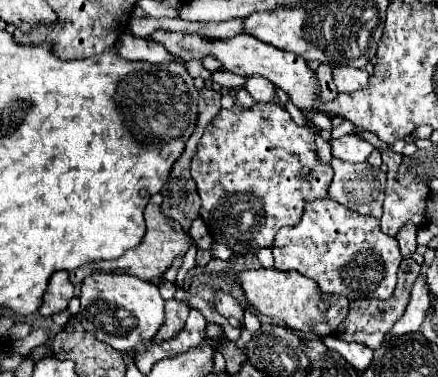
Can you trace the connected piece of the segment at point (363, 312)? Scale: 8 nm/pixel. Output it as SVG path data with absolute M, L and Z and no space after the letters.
M412 258L402 260L400 268L398 268L398 286L394 290L394 294L388 300L352 300L350 302L350 310L356 308L356 312L350 312L348 318L340 324L340 328L336 328L334 336L346 340L346 342L360 342L366 344L370 348L380 348L384 334L398 322L398 318L402 316L402 312L406 310L408 298L410 298L410 288L414 286L414 280L420 276L420 264L416 264Z

